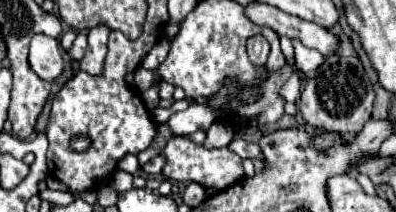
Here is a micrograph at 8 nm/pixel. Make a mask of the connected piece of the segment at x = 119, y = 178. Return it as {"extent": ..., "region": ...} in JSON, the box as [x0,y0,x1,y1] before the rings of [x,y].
{"extent":[109,170,133,192],"region":[[[117,170],[113,176],[111,176],[111,182],[109,182],[117,192],[127,192],[133,188],[133,174],[129,172],[123,172],[123,170]]]}

